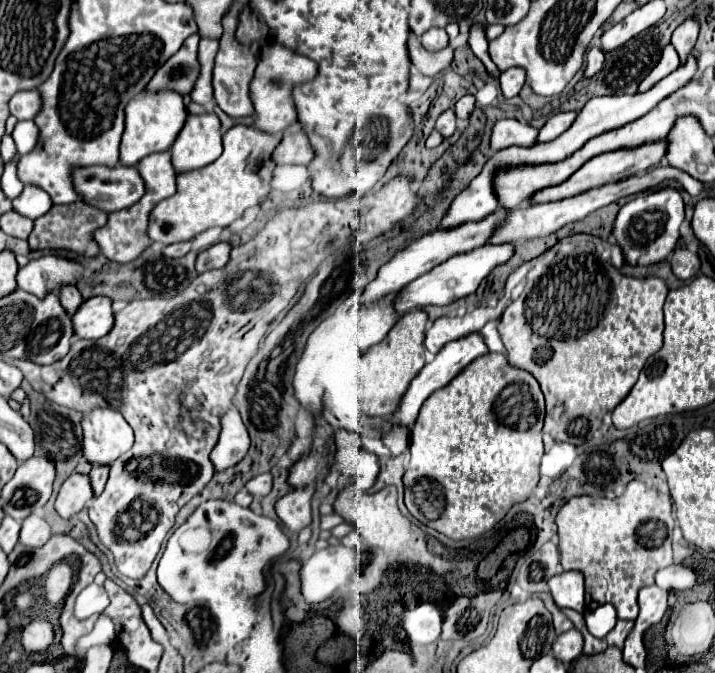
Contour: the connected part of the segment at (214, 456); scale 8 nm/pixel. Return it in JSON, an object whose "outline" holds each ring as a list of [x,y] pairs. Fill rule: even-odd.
{"outline":[[[235,406],[221,418],[219,442],[211,452],[211,462],[215,470],[225,470],[235,466],[249,450],[249,432],[241,420],[241,414]]]}

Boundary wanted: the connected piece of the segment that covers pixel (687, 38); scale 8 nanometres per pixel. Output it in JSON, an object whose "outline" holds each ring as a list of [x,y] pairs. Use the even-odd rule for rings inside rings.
{"outline":[[[693,18],[683,20],[683,22],[675,28],[673,38],[671,38],[671,44],[675,46],[681,62],[687,60],[689,52],[693,50],[695,42],[697,42],[697,36],[699,36],[699,24],[697,24],[697,20],[693,20]]]}

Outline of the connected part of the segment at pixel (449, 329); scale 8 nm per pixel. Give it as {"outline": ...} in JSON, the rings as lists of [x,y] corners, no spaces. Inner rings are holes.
{"outline":[[[499,302],[495,308],[475,308],[473,312],[467,312],[465,316],[455,316],[455,318],[443,316],[435,320],[433,326],[427,330],[425,348],[431,354],[437,354],[447,342],[479,332],[489,320],[499,318],[501,312],[503,312],[503,302]]]}

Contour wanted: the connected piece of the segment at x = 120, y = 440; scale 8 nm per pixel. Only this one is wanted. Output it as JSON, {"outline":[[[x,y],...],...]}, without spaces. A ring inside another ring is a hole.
{"outline":[[[93,408],[83,418],[83,454],[91,464],[113,464],[133,446],[133,430],[113,408]]]}

